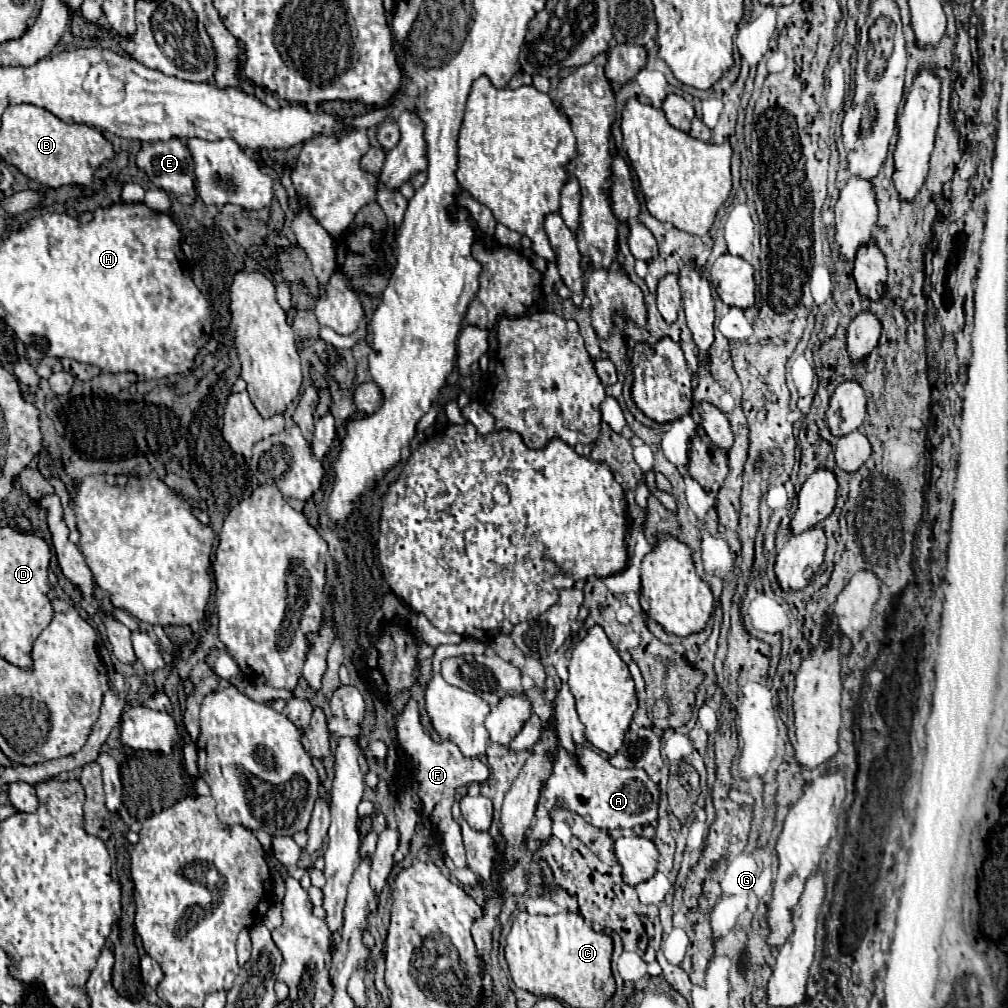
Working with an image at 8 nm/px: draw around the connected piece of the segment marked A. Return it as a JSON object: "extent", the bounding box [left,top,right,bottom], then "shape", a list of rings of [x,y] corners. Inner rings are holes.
{"extent":[541,746,659,830],"shape":[[[559,746],[557,752],[549,754],[549,758],[553,760],[553,770],[543,784],[541,798],[561,802],[563,808],[573,810],[593,826],[607,830],[633,828],[643,824],[647,826],[657,818],[659,792],[657,792],[657,784],[651,782],[645,770],[613,768],[605,756],[601,756],[589,746],[581,748],[577,758],[573,758],[563,746]]]}

